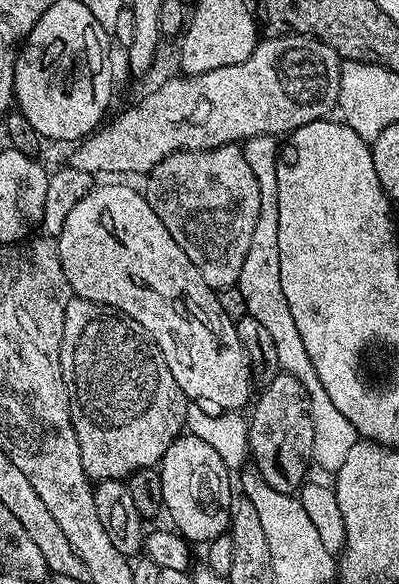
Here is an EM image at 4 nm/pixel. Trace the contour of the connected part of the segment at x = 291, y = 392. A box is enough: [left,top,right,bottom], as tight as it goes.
[247,371,315,494]

